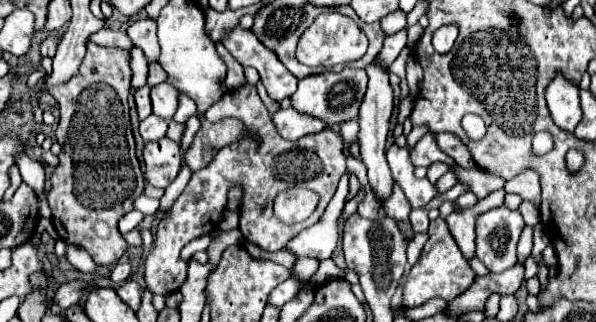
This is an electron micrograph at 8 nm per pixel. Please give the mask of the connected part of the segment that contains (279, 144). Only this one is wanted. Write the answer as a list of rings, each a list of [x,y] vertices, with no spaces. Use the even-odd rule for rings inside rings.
[[[243,85],[239,89],[227,91],[221,97],[221,101],[209,107],[209,111],[204,116],[211,122],[221,121],[225,117],[239,119],[245,125],[245,133],[239,141],[219,149],[213,155],[213,161],[205,169],[199,169],[191,175],[191,181],[187,183],[185,191],[173,203],[171,215],[157,225],[155,245],[151,255],[145,261],[145,283],[151,289],[151,293],[157,293],[157,295],[173,293],[183,285],[187,263],[179,261],[179,253],[189,241],[201,235],[209,235],[214,227],[217,227],[219,215],[223,213],[227,203],[227,189],[233,183],[243,183],[243,205],[239,211],[239,229],[245,235],[245,239],[259,245],[265,251],[279,251],[299,231],[311,227],[313,223],[321,219],[327,203],[337,191],[339,179],[347,173],[341,135],[337,135],[331,129],[323,129],[321,133],[305,135],[297,141],[285,141],[277,133],[271,113],[259,99],[257,89],[253,85]],[[287,187],[307,187],[319,195],[319,207],[313,211],[311,219],[297,223],[295,227],[281,223],[273,215],[273,199],[279,191]]]

